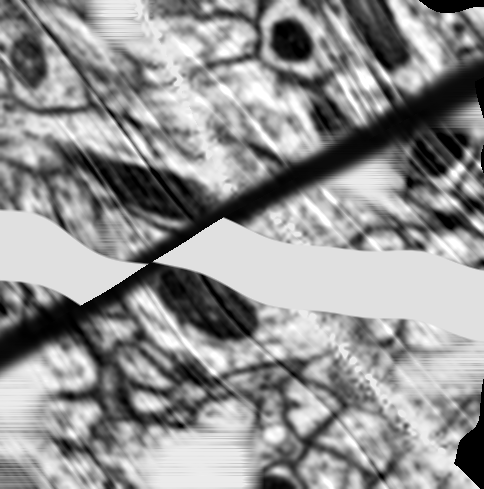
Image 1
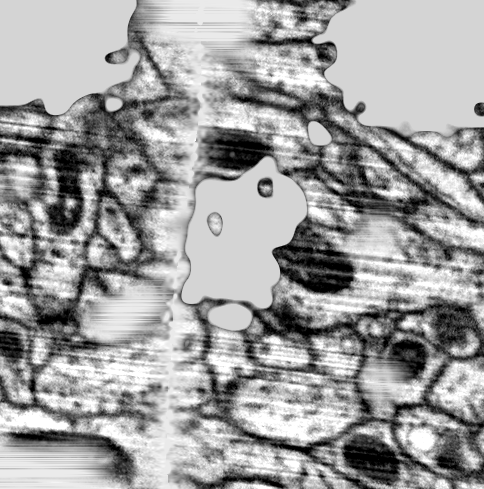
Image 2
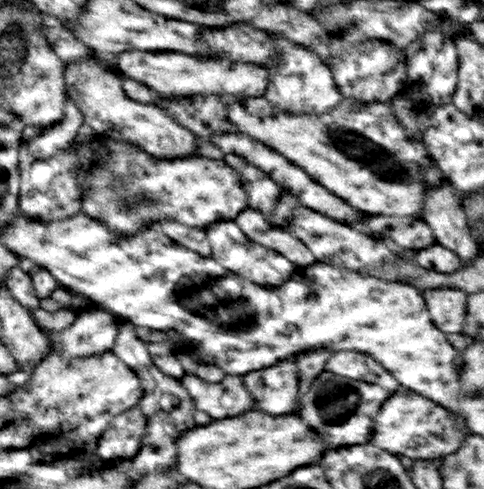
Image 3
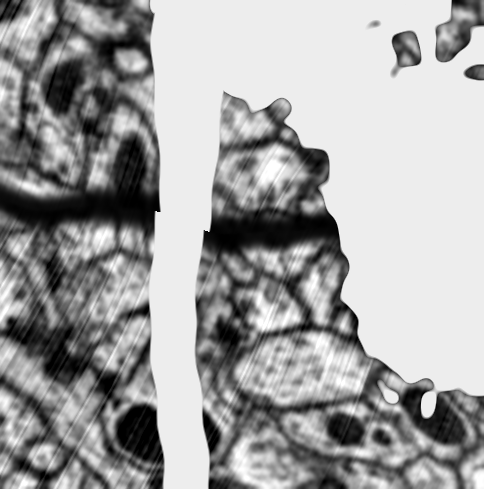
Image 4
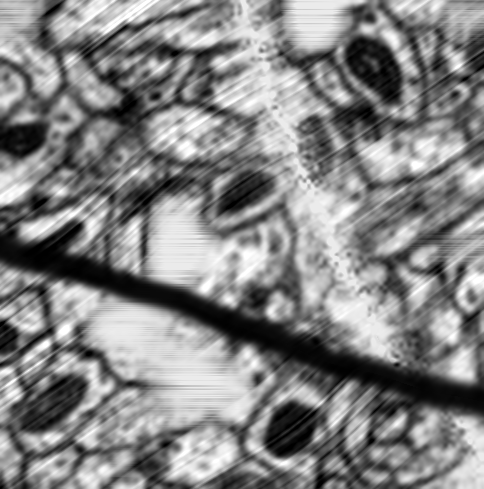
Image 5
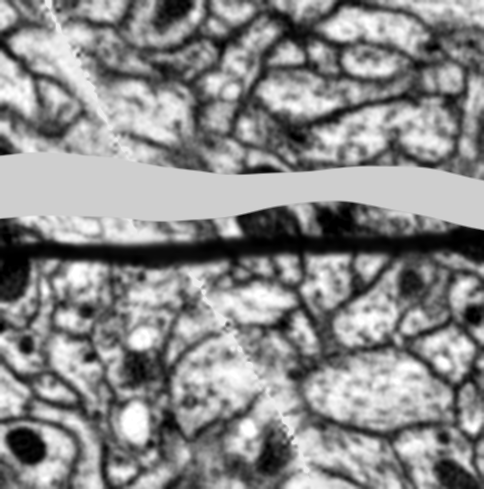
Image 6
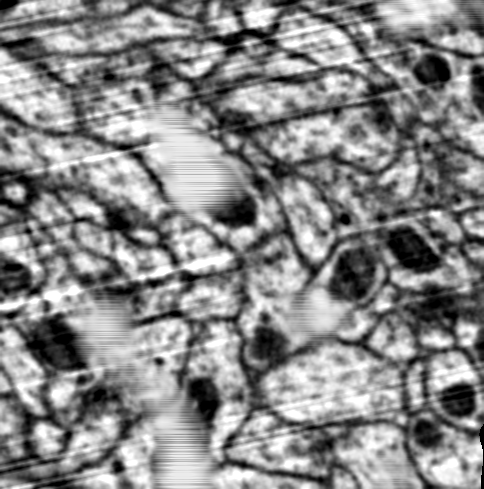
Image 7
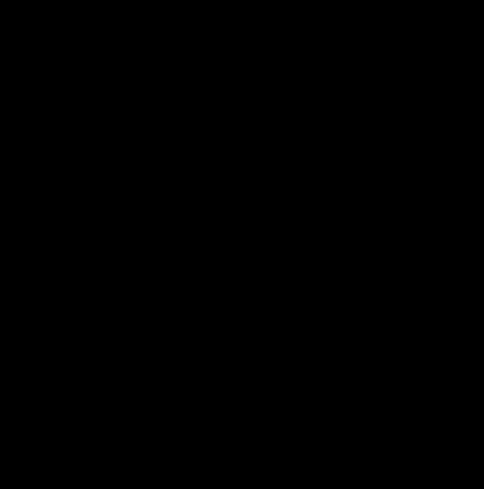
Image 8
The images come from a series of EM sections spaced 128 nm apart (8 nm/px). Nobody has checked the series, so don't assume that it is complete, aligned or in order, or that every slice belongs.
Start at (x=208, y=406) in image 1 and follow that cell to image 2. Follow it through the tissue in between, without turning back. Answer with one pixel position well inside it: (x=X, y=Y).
(x=339, y=353)

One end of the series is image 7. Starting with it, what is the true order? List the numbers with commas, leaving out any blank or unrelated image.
7, 6, 5, 4, 3, 2, 1

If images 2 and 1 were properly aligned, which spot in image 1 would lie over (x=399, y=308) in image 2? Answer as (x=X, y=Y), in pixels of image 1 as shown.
(x=305, y=359)

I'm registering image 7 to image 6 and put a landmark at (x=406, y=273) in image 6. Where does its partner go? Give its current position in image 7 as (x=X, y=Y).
(x=343, y=278)

